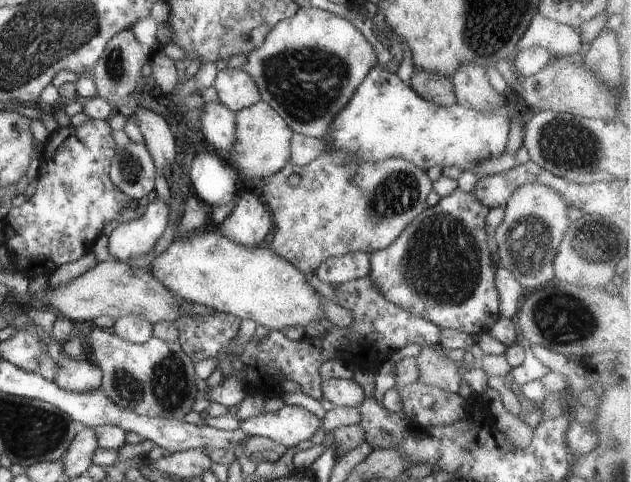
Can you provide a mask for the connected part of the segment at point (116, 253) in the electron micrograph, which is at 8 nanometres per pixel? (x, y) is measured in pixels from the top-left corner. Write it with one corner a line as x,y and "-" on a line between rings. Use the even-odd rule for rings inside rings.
159,199
149,203
143,215
132,215
129,223
119,222
108,236
110,258
119,262
142,257
154,248
168,225
168,211

